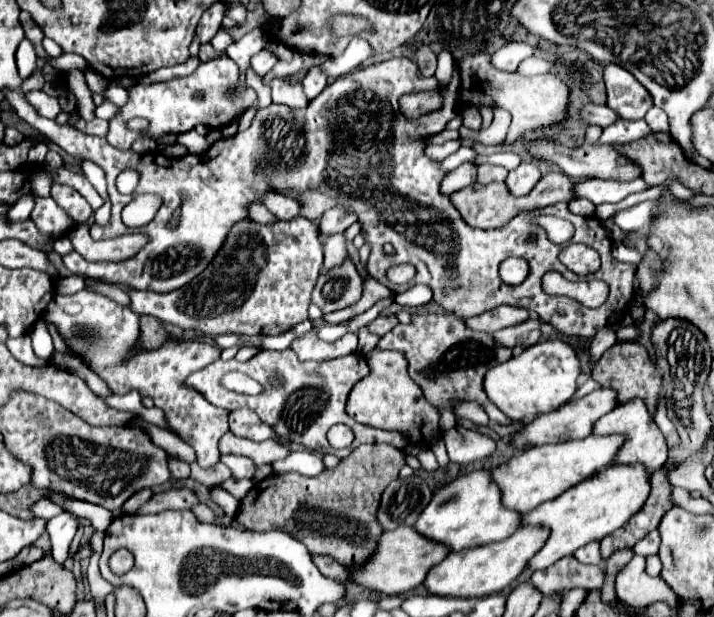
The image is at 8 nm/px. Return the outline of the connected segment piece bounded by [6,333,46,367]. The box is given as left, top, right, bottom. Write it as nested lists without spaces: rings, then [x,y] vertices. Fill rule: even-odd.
[[[24,333],[22,337],[10,339],[6,345],[8,345],[10,353],[12,353],[18,361],[22,361],[22,363],[26,363],[26,365],[32,365],[32,367],[42,367],[42,365],[46,365],[42,359],[38,359],[38,357],[36,357],[36,353],[34,353],[34,349],[32,349],[30,335],[28,335],[28,333]]]

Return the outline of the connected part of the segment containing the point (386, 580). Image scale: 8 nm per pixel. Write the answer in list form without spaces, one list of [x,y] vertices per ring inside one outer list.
[[[398,527],[394,531],[384,531],[382,539],[378,541],[378,549],[376,553],[368,559],[366,565],[358,567],[358,569],[348,569],[350,579],[374,589],[378,593],[386,593],[386,595],[402,595],[412,591],[414,587],[422,585],[428,571],[440,563],[442,559],[446,559],[450,553],[450,549],[442,543],[434,543],[426,537],[422,537],[414,527]]]

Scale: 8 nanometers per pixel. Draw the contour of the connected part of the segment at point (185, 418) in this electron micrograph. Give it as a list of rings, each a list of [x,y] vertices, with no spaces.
[[[86,289],[74,295],[56,295],[50,307],[46,307],[44,319],[50,319],[58,327],[58,331],[62,331],[62,337],[66,339],[66,343],[70,343],[70,349],[86,359],[114,393],[122,395],[130,389],[138,389],[142,397],[152,397],[156,407],[166,413],[166,421],[176,431],[176,435],[196,449],[200,467],[206,469],[218,463],[218,439],[228,431],[228,411],[206,403],[206,399],[198,391],[182,385],[190,373],[206,367],[220,357],[218,347],[186,341],[168,343],[158,351],[132,355],[132,347],[140,337],[138,315],[108,297]]]

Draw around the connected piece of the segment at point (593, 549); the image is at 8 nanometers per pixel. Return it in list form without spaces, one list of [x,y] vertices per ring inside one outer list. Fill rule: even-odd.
[[[590,543],[590,545],[582,547],[582,549],[578,549],[578,551],[574,553],[574,557],[576,557],[580,563],[598,565],[598,559],[600,559],[600,555],[598,555],[598,547],[600,547],[600,543]]]

